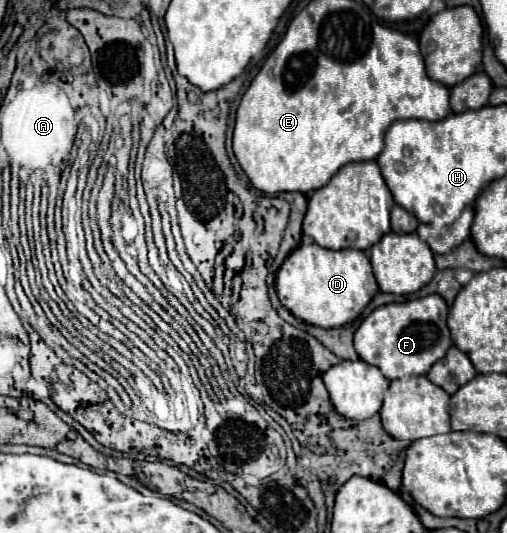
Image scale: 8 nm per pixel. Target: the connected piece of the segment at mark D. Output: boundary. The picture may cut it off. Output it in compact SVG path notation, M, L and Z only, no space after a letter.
M303 240L283 262L275 282L281 304L299 320L319 328L339 328L361 316L371 298L379 292L369 258L355 248L327 250Z

